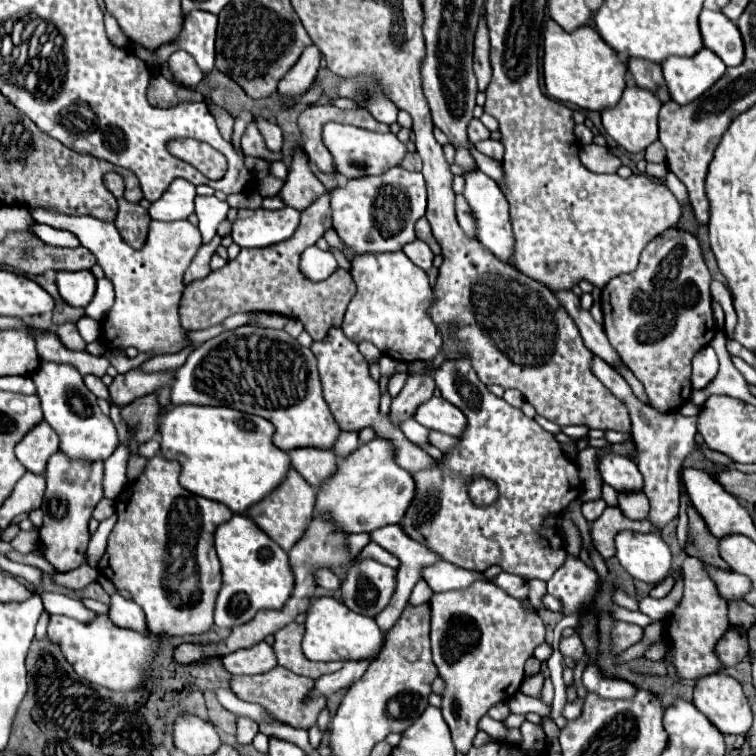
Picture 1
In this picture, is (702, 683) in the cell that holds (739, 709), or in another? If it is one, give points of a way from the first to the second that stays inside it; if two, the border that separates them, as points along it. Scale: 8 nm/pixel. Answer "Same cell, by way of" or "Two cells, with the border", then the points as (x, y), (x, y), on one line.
Same cell, by way of (707, 694)

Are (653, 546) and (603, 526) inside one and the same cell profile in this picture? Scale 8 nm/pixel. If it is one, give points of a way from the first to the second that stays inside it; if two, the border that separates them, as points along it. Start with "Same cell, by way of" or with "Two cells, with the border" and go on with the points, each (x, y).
Two cells, with the border (616, 556), (615, 538), (619, 532), (632, 530), (633, 532), (649, 533), (652, 531)

